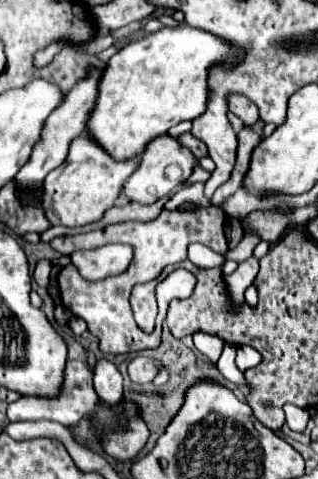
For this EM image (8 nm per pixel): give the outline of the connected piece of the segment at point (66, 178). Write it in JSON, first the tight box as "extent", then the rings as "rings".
{"extent":[42,133,140,227],"rings":[[[86,133],[76,137],[70,145],[66,161],[54,171],[50,171],[48,177],[44,179],[42,209],[50,225],[80,227],[102,219],[104,211],[110,209],[116,197],[120,195],[122,183],[134,173],[138,161],[140,157],[134,157],[128,161],[114,161]]]}

